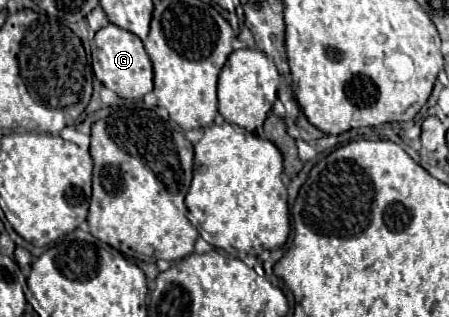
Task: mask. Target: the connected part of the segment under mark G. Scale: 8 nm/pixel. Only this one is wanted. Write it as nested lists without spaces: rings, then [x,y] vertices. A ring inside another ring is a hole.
[[[109,23],[107,27],[103,27],[95,33],[93,47],[91,47],[91,59],[95,77],[107,89],[115,91],[119,97],[123,97],[123,99],[141,99],[143,95],[153,91],[151,59],[145,53],[145,47],[143,47],[143,43],[137,35]]]

